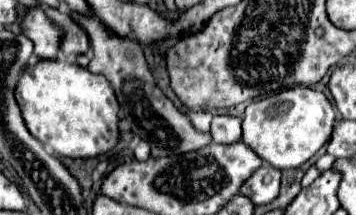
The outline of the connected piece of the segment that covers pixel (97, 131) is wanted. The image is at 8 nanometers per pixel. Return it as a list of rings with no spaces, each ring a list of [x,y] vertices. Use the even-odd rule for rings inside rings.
[[[42,60],[20,76],[16,100],[26,128],[54,154],[66,158],[98,158],[120,140],[120,104],[104,76],[64,60]]]

